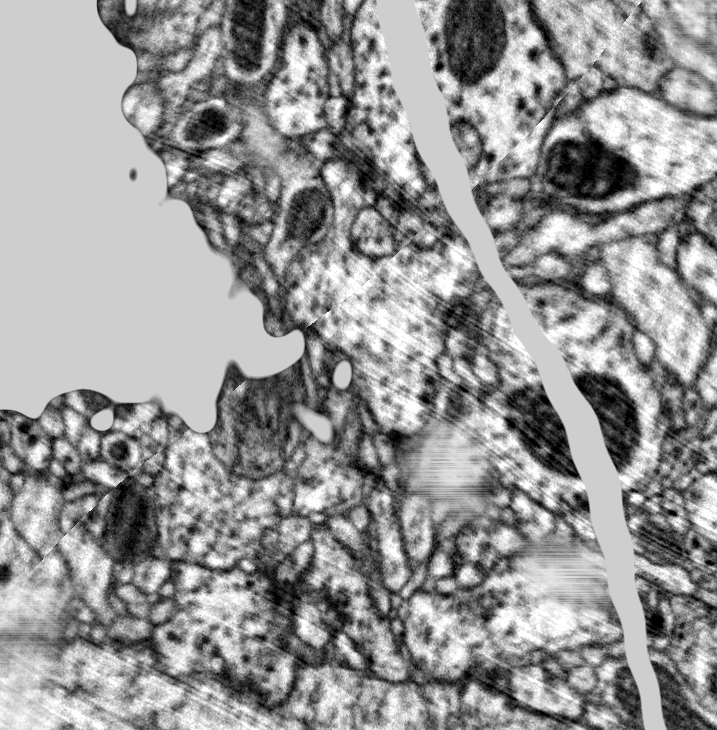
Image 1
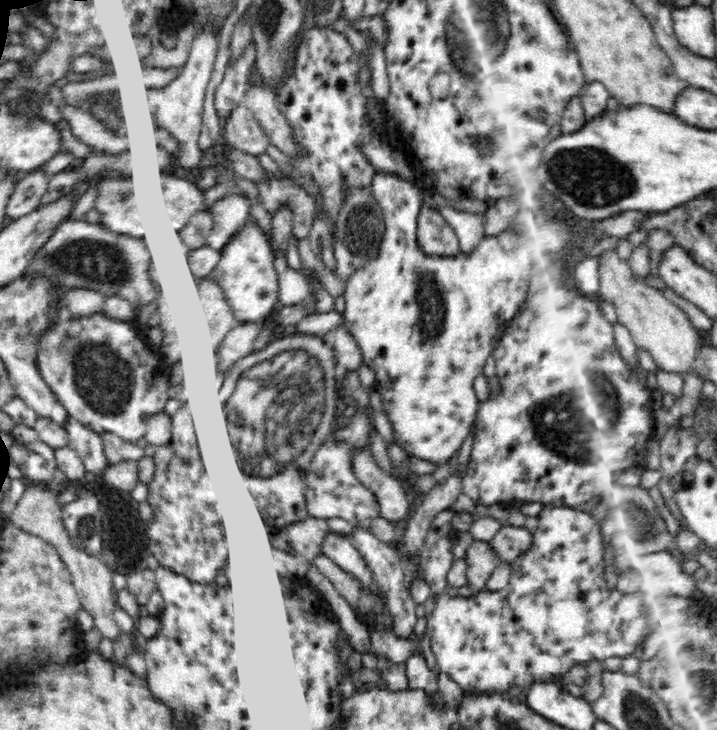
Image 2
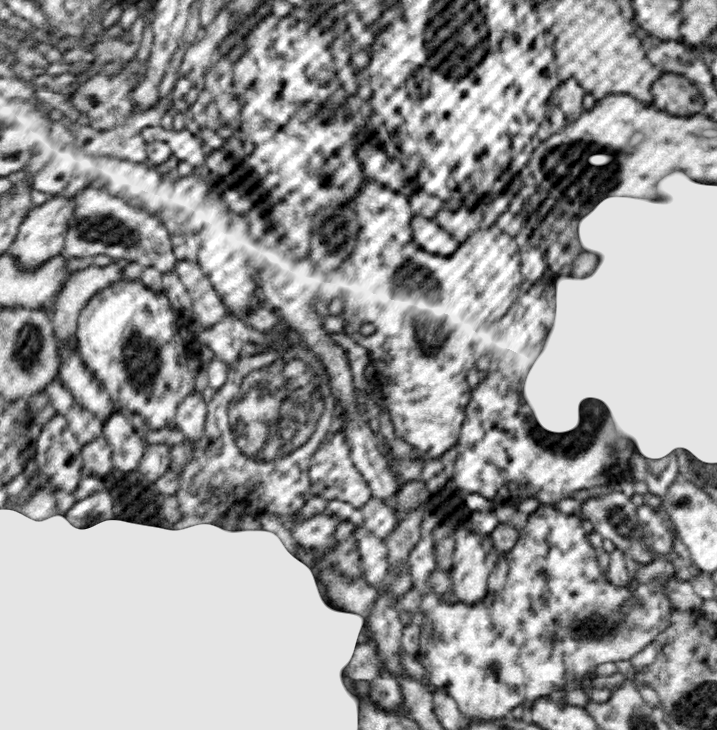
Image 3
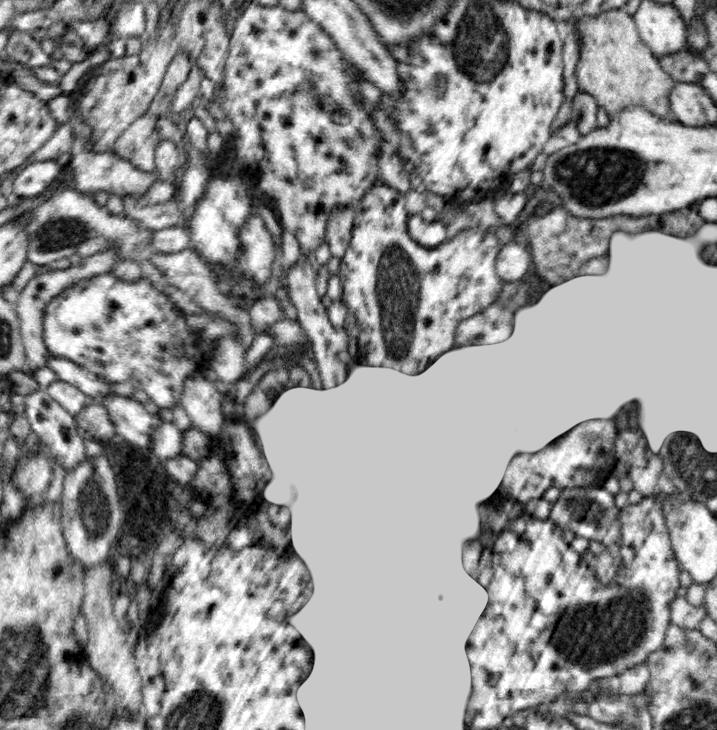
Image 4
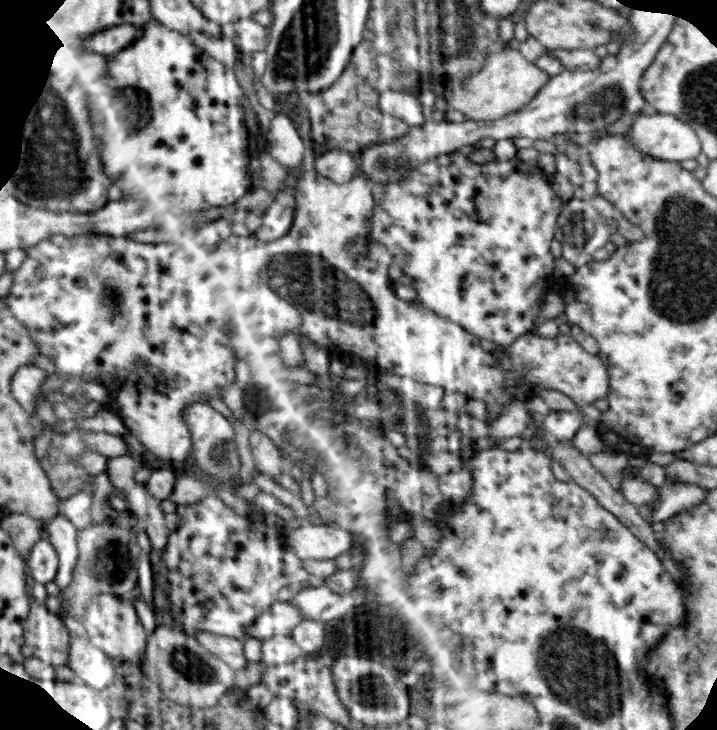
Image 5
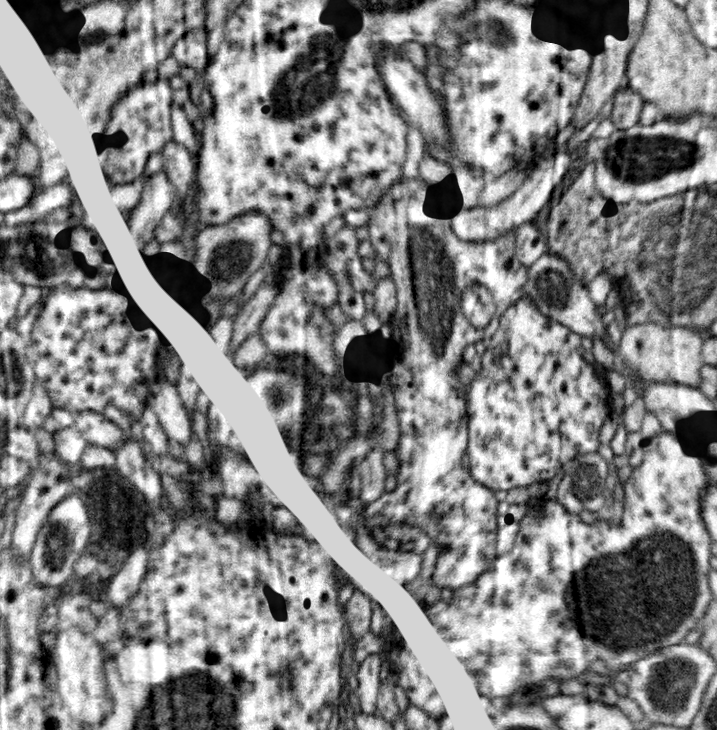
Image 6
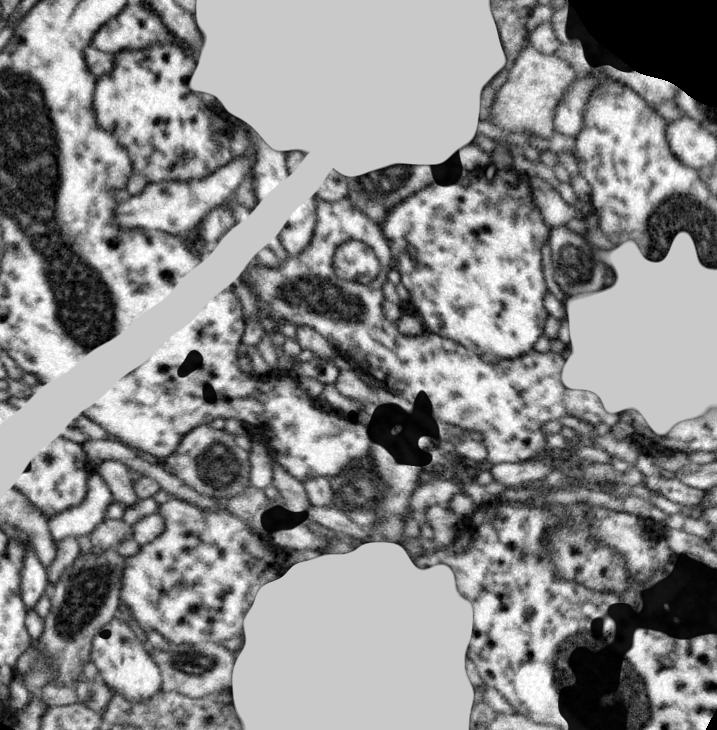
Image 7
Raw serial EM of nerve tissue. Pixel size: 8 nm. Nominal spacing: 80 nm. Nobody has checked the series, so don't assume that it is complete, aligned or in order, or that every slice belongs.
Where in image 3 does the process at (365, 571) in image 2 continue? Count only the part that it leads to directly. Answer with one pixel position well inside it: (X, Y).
(319, 532)

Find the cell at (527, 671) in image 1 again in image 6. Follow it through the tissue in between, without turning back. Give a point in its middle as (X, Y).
(593, 723)

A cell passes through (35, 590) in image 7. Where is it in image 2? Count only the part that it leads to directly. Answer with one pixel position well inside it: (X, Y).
(26, 197)

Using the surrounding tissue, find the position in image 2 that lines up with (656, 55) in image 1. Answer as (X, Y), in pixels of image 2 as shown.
(664, 74)

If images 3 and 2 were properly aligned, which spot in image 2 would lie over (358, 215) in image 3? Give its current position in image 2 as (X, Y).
(380, 212)

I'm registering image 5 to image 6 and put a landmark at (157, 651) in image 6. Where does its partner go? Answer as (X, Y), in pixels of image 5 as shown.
(504, 652)

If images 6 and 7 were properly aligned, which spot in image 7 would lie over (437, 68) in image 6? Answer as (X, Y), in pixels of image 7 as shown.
(123, 180)

